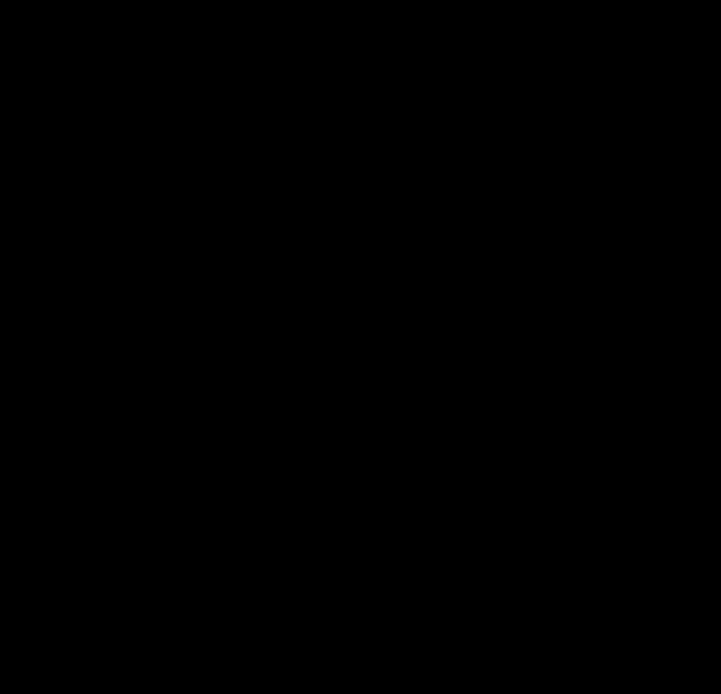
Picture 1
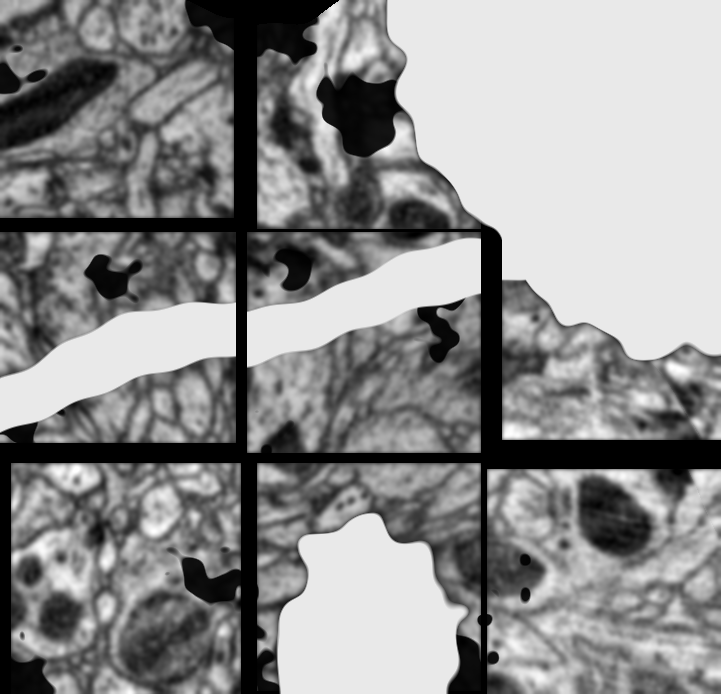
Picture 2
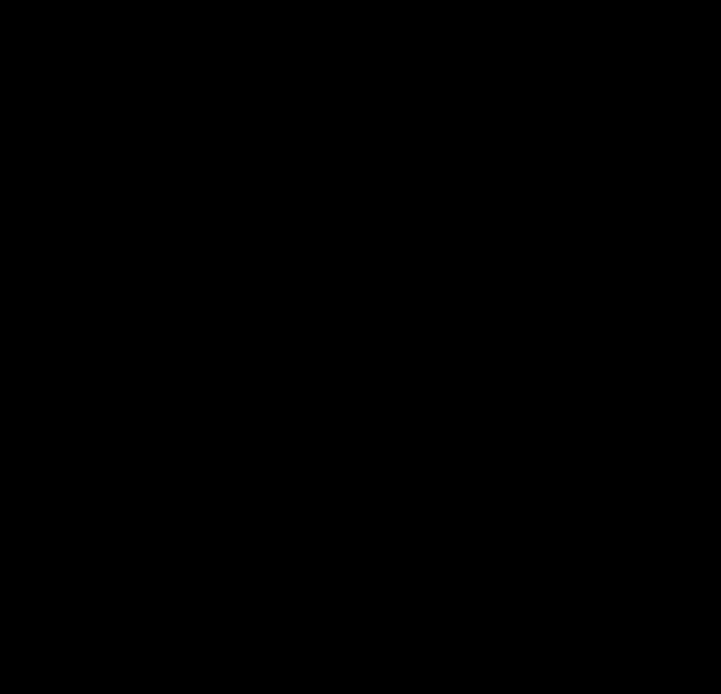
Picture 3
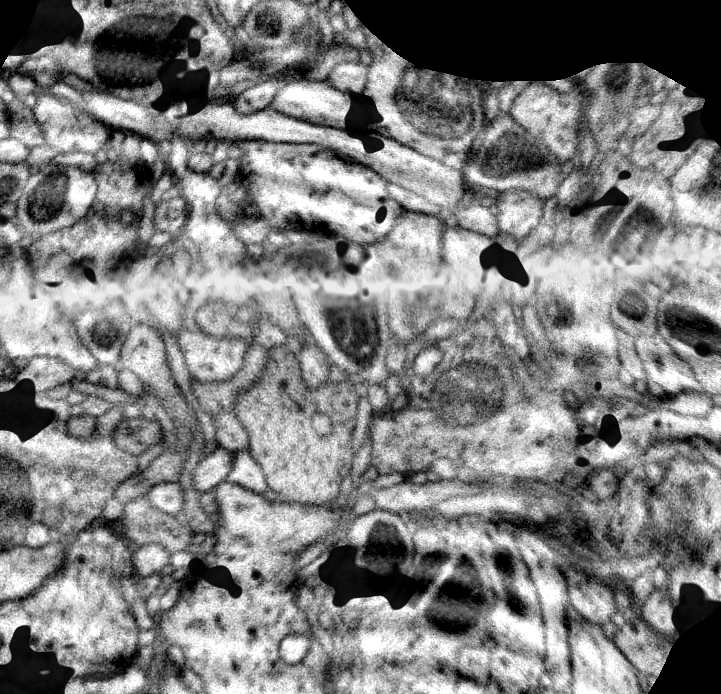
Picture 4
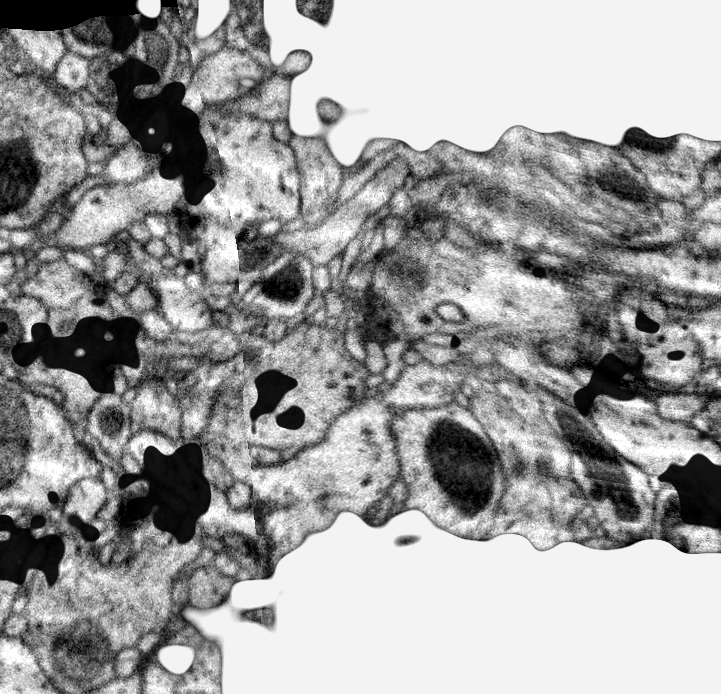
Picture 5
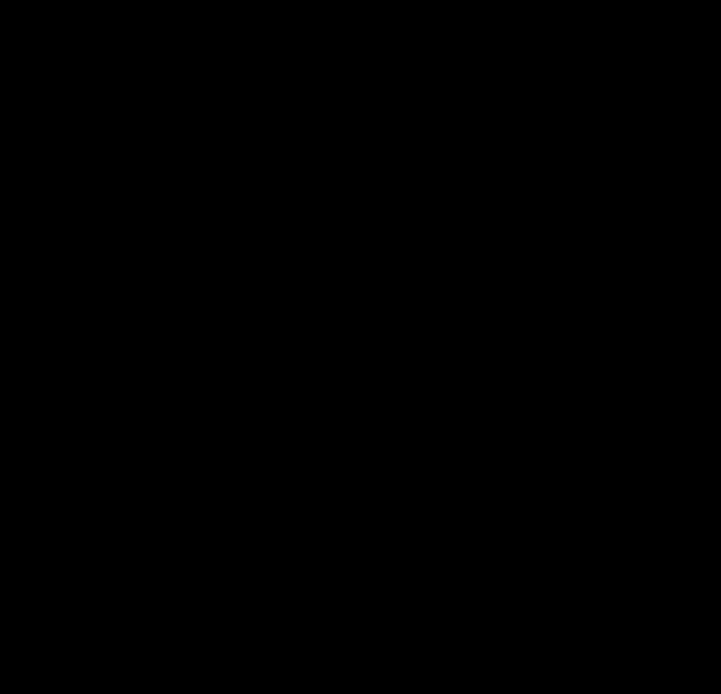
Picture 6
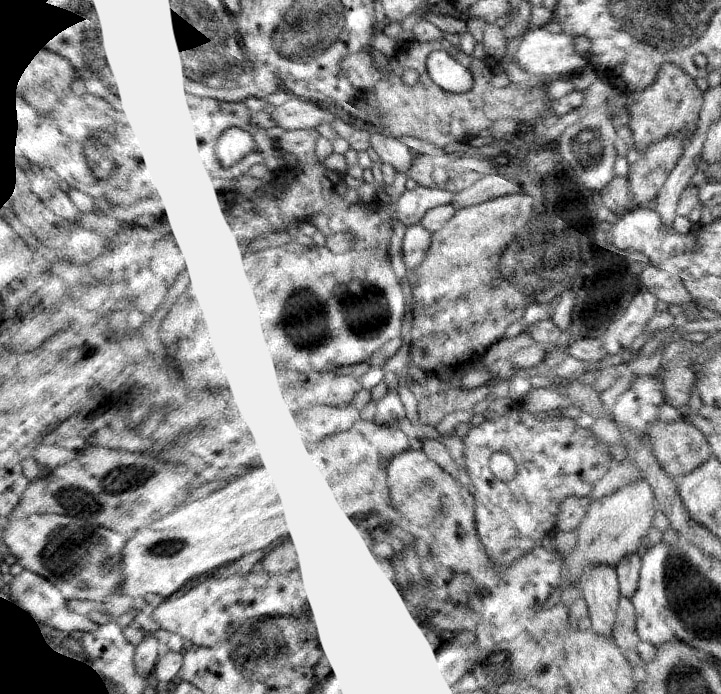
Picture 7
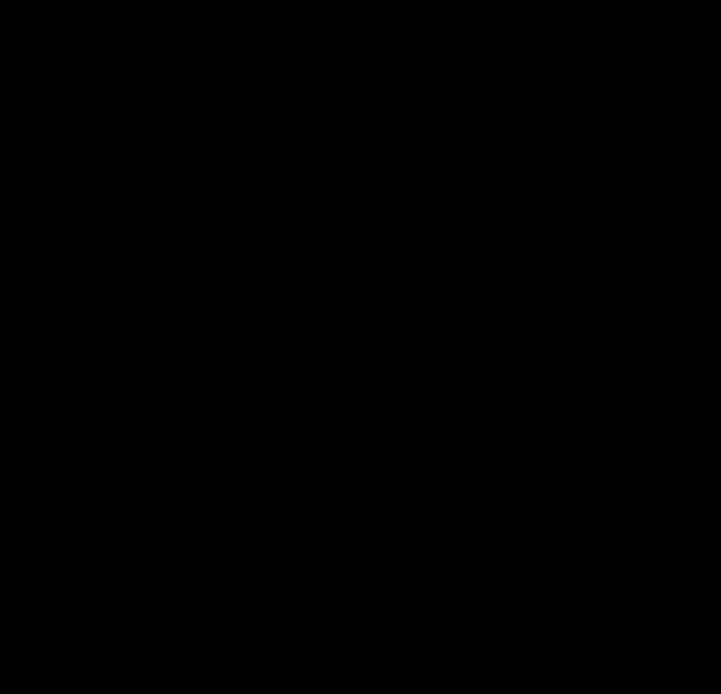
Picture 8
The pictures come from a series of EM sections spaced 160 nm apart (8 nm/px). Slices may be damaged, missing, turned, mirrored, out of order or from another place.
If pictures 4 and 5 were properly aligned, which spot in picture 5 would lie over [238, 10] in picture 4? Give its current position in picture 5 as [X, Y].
[92, 82]

